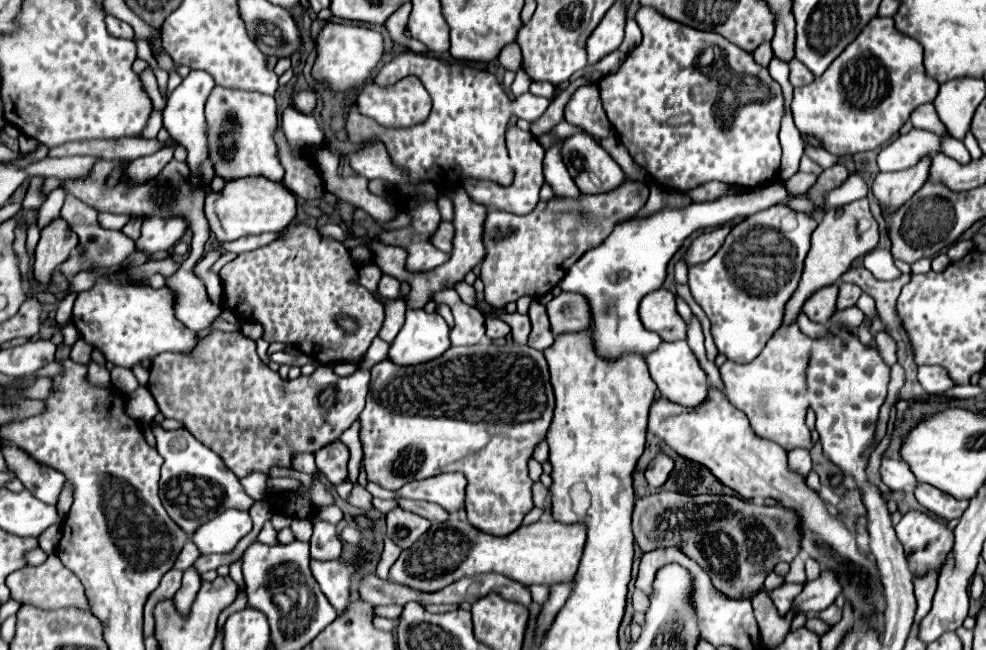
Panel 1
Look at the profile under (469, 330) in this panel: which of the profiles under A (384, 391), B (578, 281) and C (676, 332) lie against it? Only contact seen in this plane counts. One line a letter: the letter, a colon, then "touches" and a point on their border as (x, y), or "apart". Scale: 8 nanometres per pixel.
A: touches (468, 346)
B: apart
C: apart

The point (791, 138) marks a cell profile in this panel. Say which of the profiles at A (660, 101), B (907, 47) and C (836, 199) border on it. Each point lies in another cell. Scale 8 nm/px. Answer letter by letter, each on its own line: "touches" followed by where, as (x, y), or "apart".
A: touches (780, 150)
B: touches (799, 130)
C: apart

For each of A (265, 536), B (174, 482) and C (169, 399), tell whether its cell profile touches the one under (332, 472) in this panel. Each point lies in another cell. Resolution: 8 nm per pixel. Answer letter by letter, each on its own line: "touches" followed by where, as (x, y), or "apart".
A: apart
B: apart
C: touches (326, 445)

